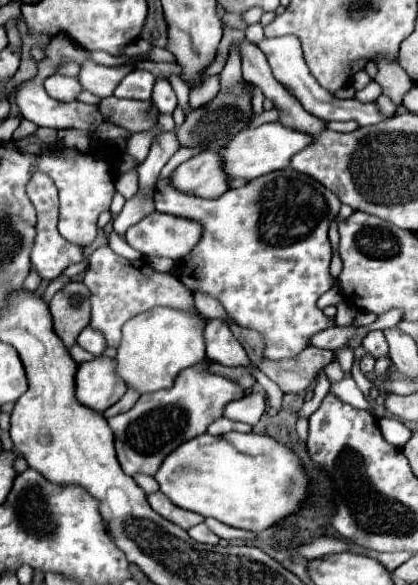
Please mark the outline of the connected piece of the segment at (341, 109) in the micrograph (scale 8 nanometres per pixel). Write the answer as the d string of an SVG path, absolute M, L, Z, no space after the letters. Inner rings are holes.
M254 24L254 26L248 26L246 28L246 40L250 40L252 44L256 44L268 58L268 64L272 68L272 74L274 78L290 88L294 92L294 96L298 98L298 102L314 116L318 116L320 120L324 122L330 122L330 120L356 120L360 126L372 126L372 124L378 124L382 120L386 120L386 116L378 110L376 102L360 102L356 98L350 98L350 100L338 100L334 98L330 92L326 92L318 82L316 78L308 72L308 66L302 58L302 48L300 48L300 42L298 38L294 36L280 36L280 38L266 38L264 36L264 28L262 24Z

